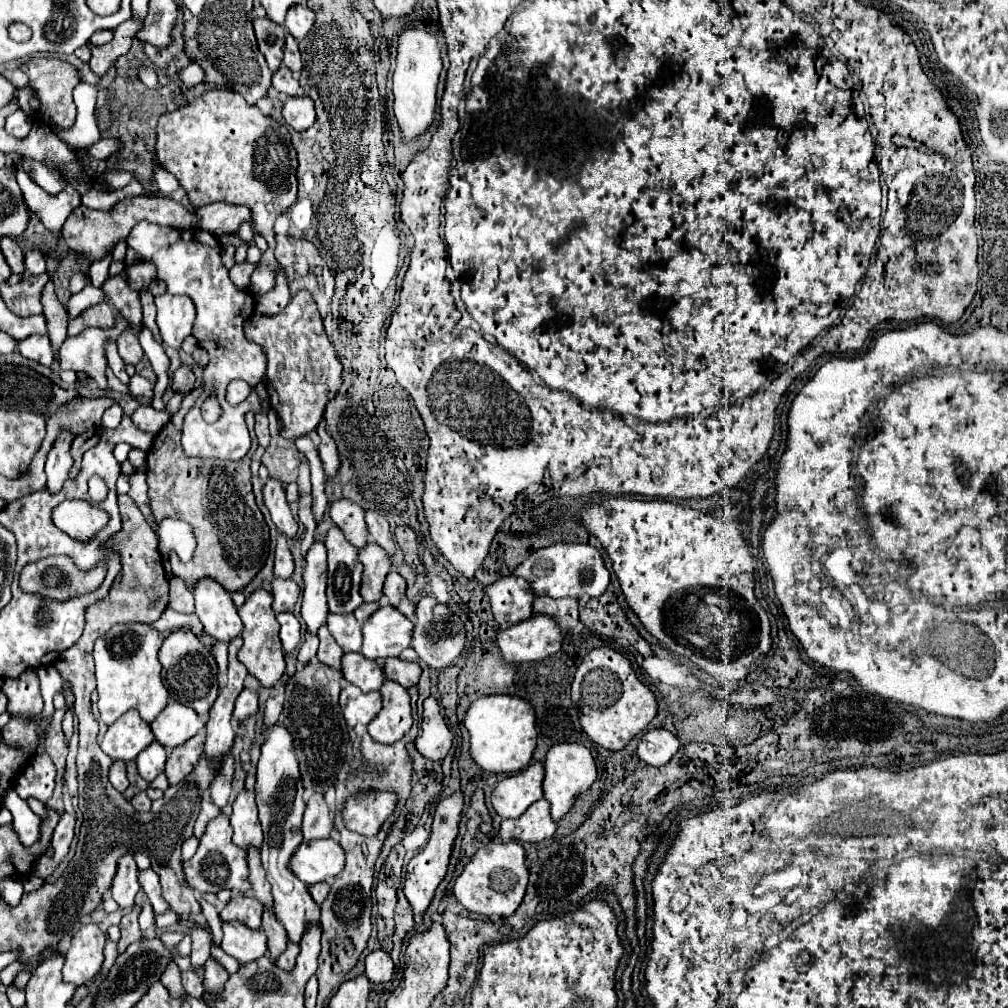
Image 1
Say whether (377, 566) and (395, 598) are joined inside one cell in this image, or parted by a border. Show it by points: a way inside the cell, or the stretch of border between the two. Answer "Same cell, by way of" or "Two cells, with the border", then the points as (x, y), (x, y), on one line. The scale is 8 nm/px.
Two cells, with the border (385, 600), (383, 588), (385, 585), (387, 574), (390, 572), (391, 569)

